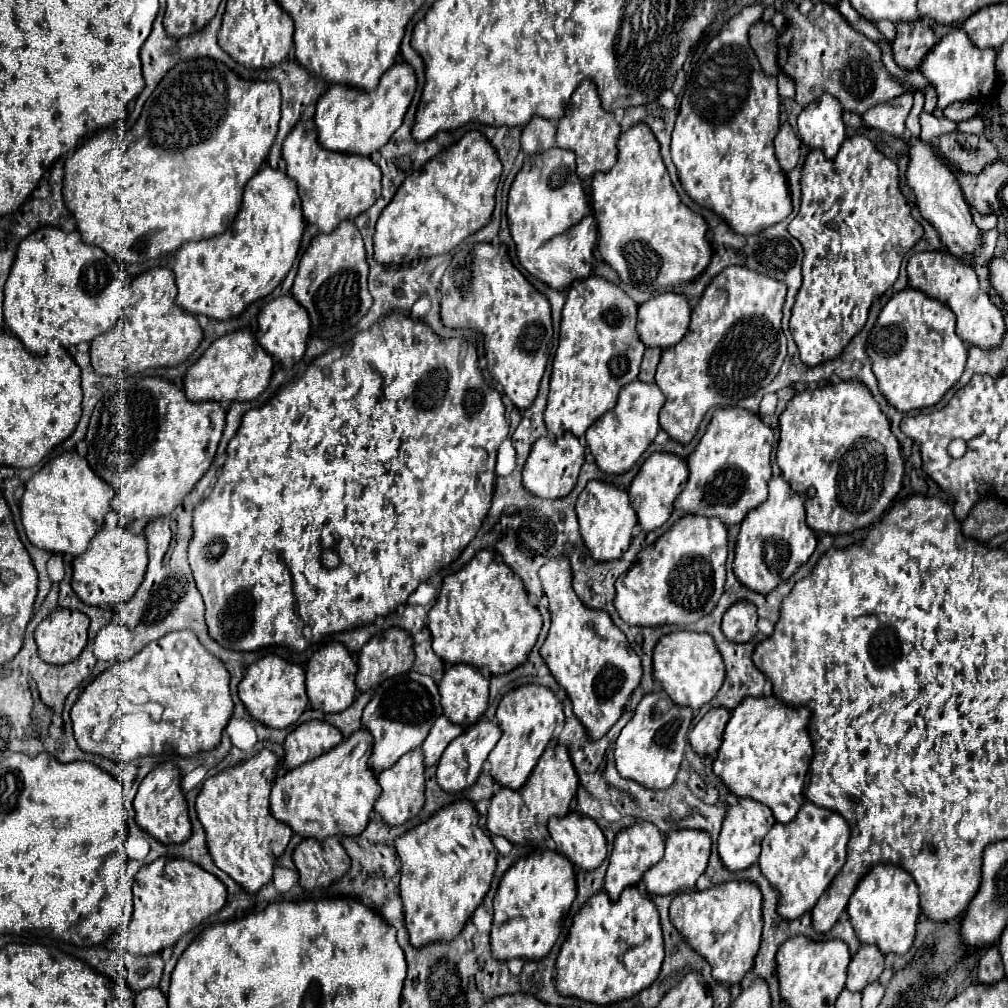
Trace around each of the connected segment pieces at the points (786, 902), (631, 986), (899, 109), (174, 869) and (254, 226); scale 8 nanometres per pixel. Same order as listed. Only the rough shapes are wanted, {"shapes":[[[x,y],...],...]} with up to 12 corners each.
{"shapes":[[[810,801],[758,865],[778,913],[808,913],[846,861],[850,827]],[[636,885],[572,919],[556,989],[598,1005],[660,973],[658,909]],[[912,95],[876,105],[862,119],[894,137],[904,133]],[[192,861],[136,873],[128,951],[160,953],[218,913],[226,887]],[[262,165],[230,229],[176,251],[176,303],[228,319],[290,271],[296,181]]]}

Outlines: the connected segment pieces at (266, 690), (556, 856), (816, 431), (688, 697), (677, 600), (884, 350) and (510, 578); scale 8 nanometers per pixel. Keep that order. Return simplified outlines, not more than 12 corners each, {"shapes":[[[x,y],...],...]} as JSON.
{"shapes":[[[280,655],[246,667],[238,697],[278,729],[308,705],[304,669]],[[544,849],[494,895],[492,957],[538,961],[576,897],[574,865]],[[870,389],[796,393],[776,461],[806,523],[874,523],[904,459]],[[708,633],[654,647],[654,677],[676,705],[700,709],[724,681]],[[686,515],[616,581],[638,627],[690,625],[726,583],[728,529]],[[894,293],[866,353],[898,411],[936,405],[964,373],[956,317]],[[502,555],[442,581],[432,649],[490,675],[522,665],[542,629]]]}

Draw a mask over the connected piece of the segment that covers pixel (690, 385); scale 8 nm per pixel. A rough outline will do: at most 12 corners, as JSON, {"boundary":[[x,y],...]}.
{"boundary":[[726,267],[662,353],[660,427],[772,383],[784,283]]}

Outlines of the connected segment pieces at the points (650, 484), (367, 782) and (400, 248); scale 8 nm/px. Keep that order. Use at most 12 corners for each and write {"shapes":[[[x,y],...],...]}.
{"shapes":[[[652,453],[628,489],[644,531],[670,519],[688,465]],[[362,727],[278,777],[270,813],[302,837],[360,835],[380,795]],[[468,131],[380,213],[384,265],[442,255],[492,215],[502,165]]]}

